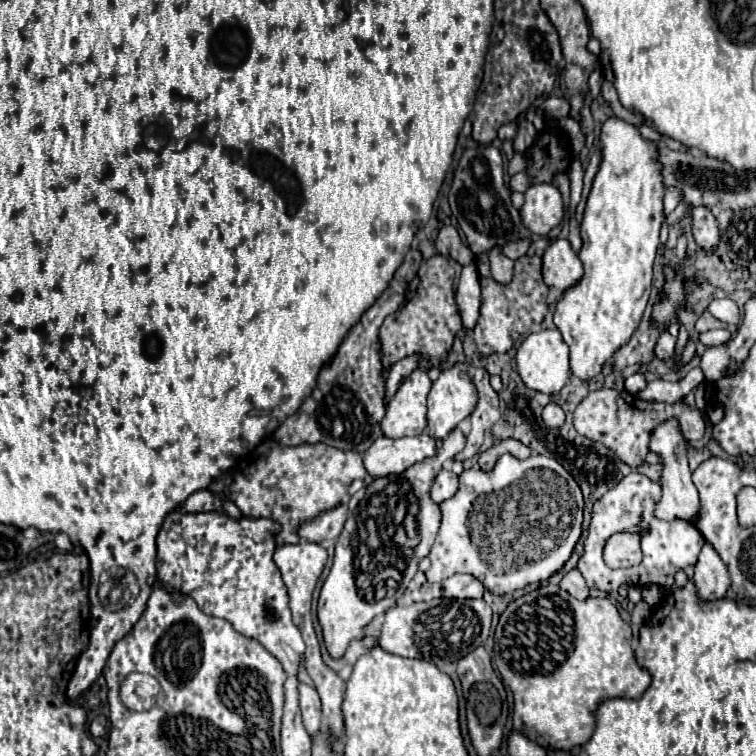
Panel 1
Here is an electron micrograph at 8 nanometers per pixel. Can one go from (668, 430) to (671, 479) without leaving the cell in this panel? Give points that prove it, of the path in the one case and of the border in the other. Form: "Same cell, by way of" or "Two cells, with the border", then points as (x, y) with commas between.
Same cell, by way of (666, 455)

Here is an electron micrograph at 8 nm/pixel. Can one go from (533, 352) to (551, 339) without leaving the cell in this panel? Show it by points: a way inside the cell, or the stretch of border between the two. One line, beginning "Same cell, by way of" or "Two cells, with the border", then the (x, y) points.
Same cell, by way of (539, 349), (546, 334)

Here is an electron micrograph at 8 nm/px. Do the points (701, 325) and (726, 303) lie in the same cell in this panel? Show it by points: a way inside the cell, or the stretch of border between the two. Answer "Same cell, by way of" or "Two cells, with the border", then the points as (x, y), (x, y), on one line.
Two cells, with the border (708, 309), (708, 312), (710, 312), (710, 314), (712, 314), (714, 318), (717, 318), (722, 322), (726, 322), (726, 324), (737, 325)

